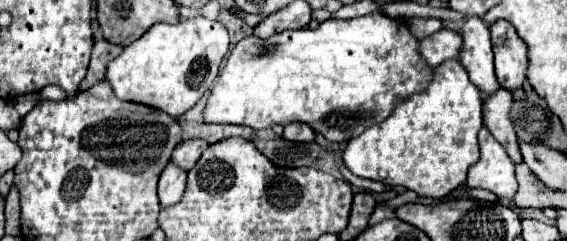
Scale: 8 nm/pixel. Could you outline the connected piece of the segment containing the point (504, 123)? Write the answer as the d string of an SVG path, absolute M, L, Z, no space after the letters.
M503 88L489 94L483 100L483 124L505 146L505 150L511 154L513 162L519 164L521 162L521 150L519 150L519 140L515 136L511 116L509 116L511 104L513 104L513 96Z

